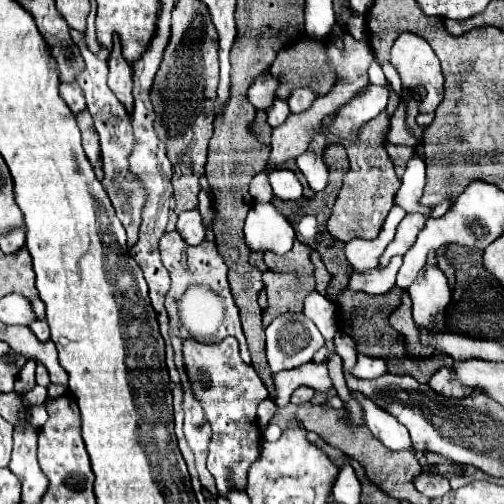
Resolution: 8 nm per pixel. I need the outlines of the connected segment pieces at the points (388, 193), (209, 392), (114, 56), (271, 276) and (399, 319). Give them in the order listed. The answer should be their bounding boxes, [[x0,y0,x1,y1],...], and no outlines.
[[327,110,401,242],[183,338,267,496],[109,36,133,112],[263,272,315,326],[389,292,435,358]]

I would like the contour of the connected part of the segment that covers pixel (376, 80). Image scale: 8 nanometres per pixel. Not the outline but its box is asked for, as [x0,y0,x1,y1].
[368,60,387,86]

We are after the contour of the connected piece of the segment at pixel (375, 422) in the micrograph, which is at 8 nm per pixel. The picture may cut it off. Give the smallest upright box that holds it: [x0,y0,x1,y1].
[351,394,413,450]

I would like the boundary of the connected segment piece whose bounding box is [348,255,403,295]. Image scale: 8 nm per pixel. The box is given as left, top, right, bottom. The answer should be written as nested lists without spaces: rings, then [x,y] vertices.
[[[393,256],[387,266],[367,270],[362,274],[353,272],[348,288],[353,291],[364,291],[370,295],[387,293],[396,283],[396,274],[403,263],[403,256]]]

